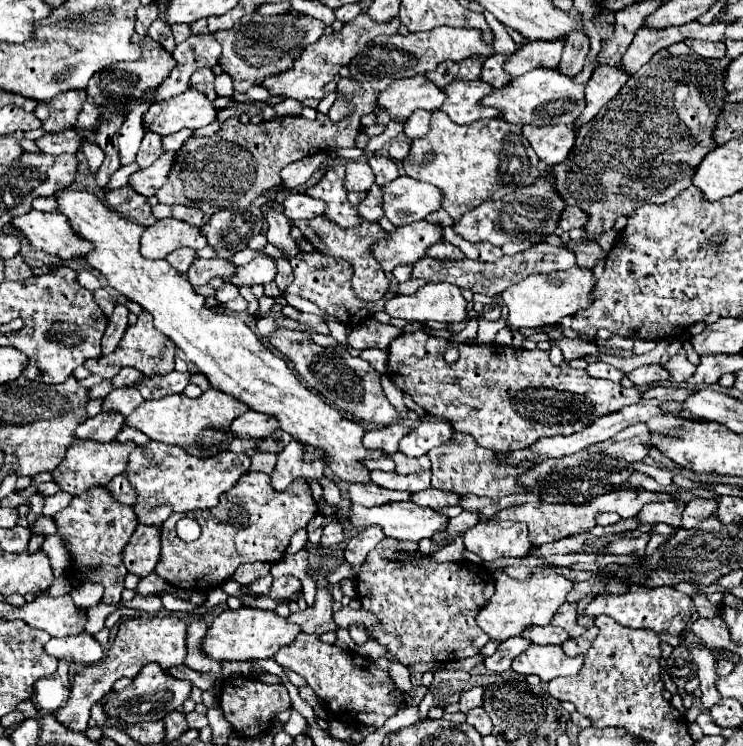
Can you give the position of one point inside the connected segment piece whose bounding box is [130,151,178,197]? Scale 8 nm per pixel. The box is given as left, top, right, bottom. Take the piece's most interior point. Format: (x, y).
(147, 181)

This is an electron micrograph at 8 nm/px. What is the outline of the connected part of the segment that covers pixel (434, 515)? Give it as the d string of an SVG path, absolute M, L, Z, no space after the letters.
M404 501L404 503L388 503L388 505L380 505L380 507L362 507L362 505L352 505L352 509L346 515L354 527L368 527L368 525L380 525L386 533L386 537L398 539L398 541L420 541L424 537L432 537L436 533L444 533L448 529L448 517L430 509L430 507L420 507L412 501Z

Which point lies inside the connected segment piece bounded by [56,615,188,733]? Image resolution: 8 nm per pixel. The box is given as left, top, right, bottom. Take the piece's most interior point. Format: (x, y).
(141, 640)

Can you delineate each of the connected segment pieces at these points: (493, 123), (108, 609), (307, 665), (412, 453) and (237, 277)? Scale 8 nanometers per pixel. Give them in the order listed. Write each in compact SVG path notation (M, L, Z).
M434 111L428 135L414 139L404 159L406 175L440 187L444 195L442 207L454 223L462 215L484 201L500 199L522 185L534 183L540 175L540 159L522 137L522 127L502 119L480 119L470 125L454 123L444 111Z
M102 602L90 607L87 610L87 621L83 632L94 634L102 630L106 618L117 609L120 608L116 605L108 605Z
M300 633L294 643L282 647L278 655L274 655L274 661L302 675L330 715L346 725L378 729L400 709L400 703L392 697L392 691L398 691L398 687L386 669L380 669L374 661L356 651L344 651L336 645L322 643L318 635Z
M422 421L400 441L400 451L408 457L420 457L426 455L432 447L450 441L452 435L454 427L450 421Z
M260 255L256 259L252 259L250 263L246 263L244 267L238 267L238 273L234 273L234 277L230 279L230 283L234 283L236 287L240 285L268 285L274 281L278 269L276 269L276 257L270 255Z

